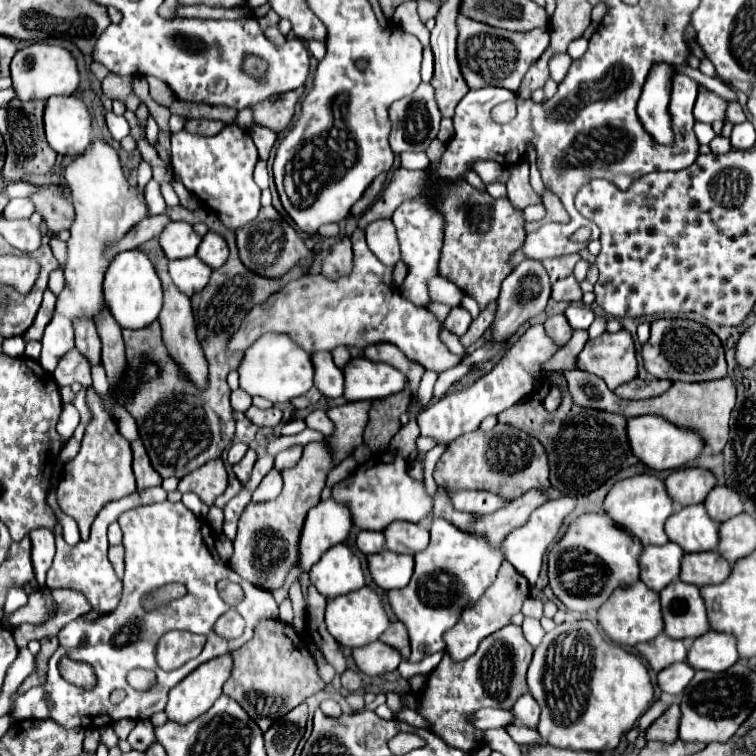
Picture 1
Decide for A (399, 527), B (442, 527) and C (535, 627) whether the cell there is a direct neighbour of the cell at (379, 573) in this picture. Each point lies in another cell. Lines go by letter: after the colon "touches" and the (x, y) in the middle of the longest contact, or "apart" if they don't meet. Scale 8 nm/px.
A: touches (399, 552)
B: touches (410, 577)
C: apart

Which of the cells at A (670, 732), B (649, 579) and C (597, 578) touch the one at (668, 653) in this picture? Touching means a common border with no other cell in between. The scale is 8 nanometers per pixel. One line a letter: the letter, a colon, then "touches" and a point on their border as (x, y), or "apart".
A: apart
B: apart
C: apart

